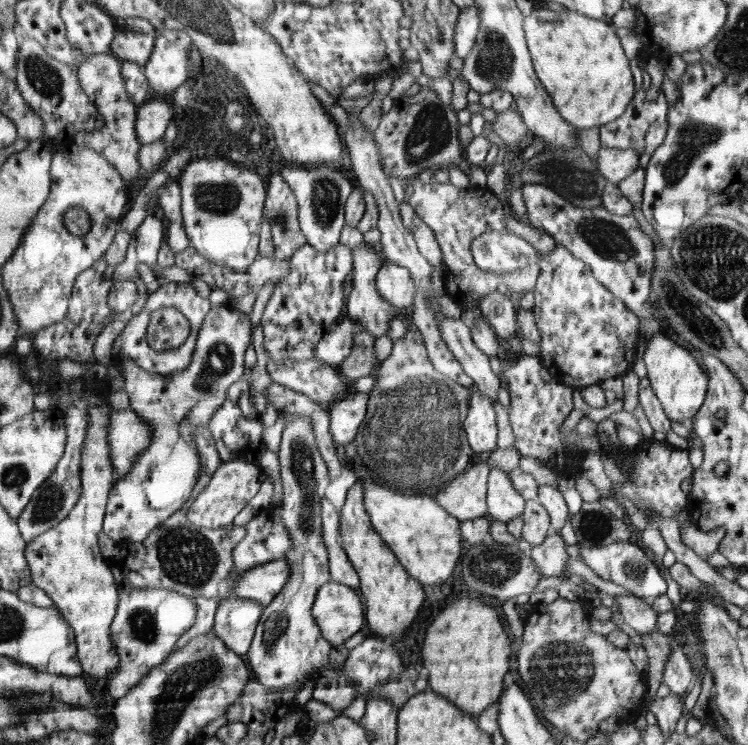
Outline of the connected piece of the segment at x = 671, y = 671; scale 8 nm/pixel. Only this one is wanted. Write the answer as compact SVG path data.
M676 645L666 659L662 683L668 686L671 693L681 697L688 694L693 685L692 668L680 645Z

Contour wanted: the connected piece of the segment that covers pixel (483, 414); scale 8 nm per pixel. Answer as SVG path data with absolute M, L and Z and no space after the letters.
M482 392L472 394L471 410L464 419L464 428L471 441L472 450L494 452L498 446L498 430L496 430L496 414L493 404Z

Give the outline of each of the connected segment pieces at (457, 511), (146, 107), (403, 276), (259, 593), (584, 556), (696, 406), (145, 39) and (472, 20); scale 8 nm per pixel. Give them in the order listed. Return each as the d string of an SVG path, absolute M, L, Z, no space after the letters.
M487 462L478 463L456 481L448 482L434 499L460 522L480 518L486 516L486 482L490 482L490 468Z
M153 96L152 100L138 105L137 133L143 144L152 144L163 139L165 130L170 121L176 116L176 106L168 102L168 97L158 98Z
M385 261L375 279L382 298L404 311L412 309L417 286L406 268Z
M285 559L270 561L238 573L234 596L256 601L264 608L282 592L291 578L291 564Z
M620 541L608 546L580 547L580 558L600 578L610 580L646 601L654 601L666 593L666 579L660 574L660 569L654 566L654 562L644 554L644 550L640 550L632 542Z
M662 333L654 335L646 343L642 360L646 366L650 386L652 390L655 390L658 400L662 403L666 416L671 422L689 424L700 410L700 406L704 404L709 378L707 373L700 368L700 364L688 350L678 346Z
M119 26L109 52L122 62L130 61L143 67L154 48L155 36L140 33L138 30L124 32Z
M474 2L472 6L460 11L456 28L454 29L454 53L460 60L464 60L470 54L476 42L479 28L480 8Z

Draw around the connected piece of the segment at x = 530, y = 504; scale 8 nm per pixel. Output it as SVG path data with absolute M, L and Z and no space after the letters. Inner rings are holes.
M537 499L526 500L527 506L524 509L522 518L522 538L529 542L532 547L540 546L552 529L551 520L547 510Z

